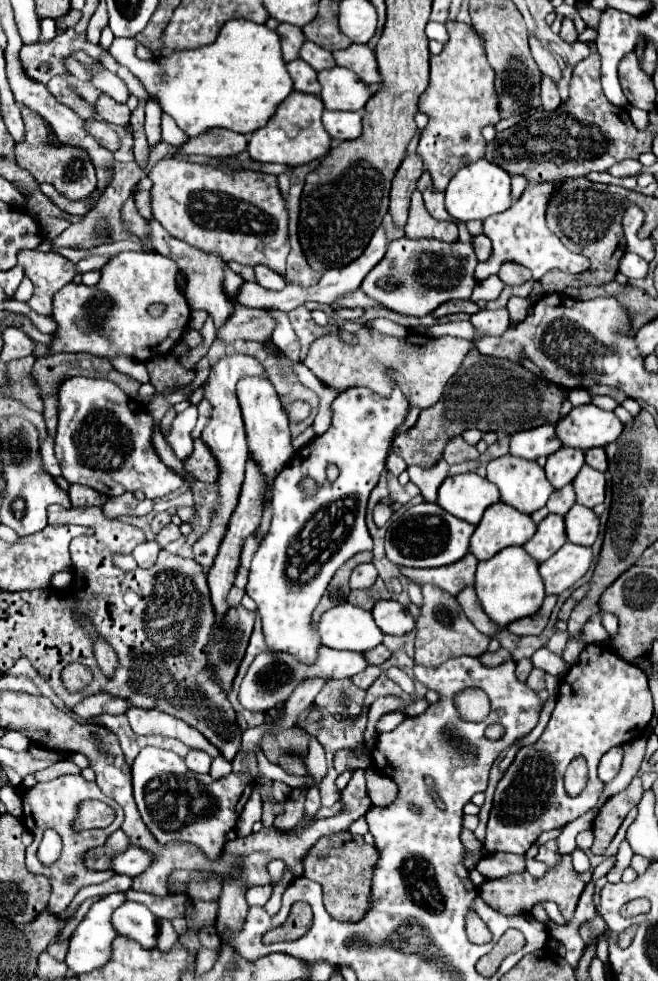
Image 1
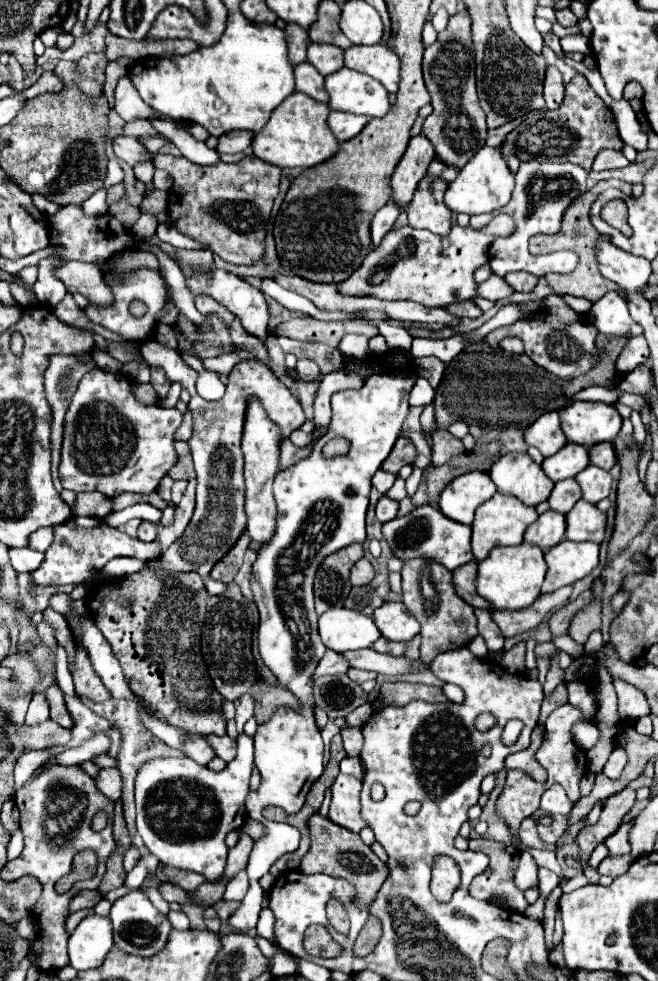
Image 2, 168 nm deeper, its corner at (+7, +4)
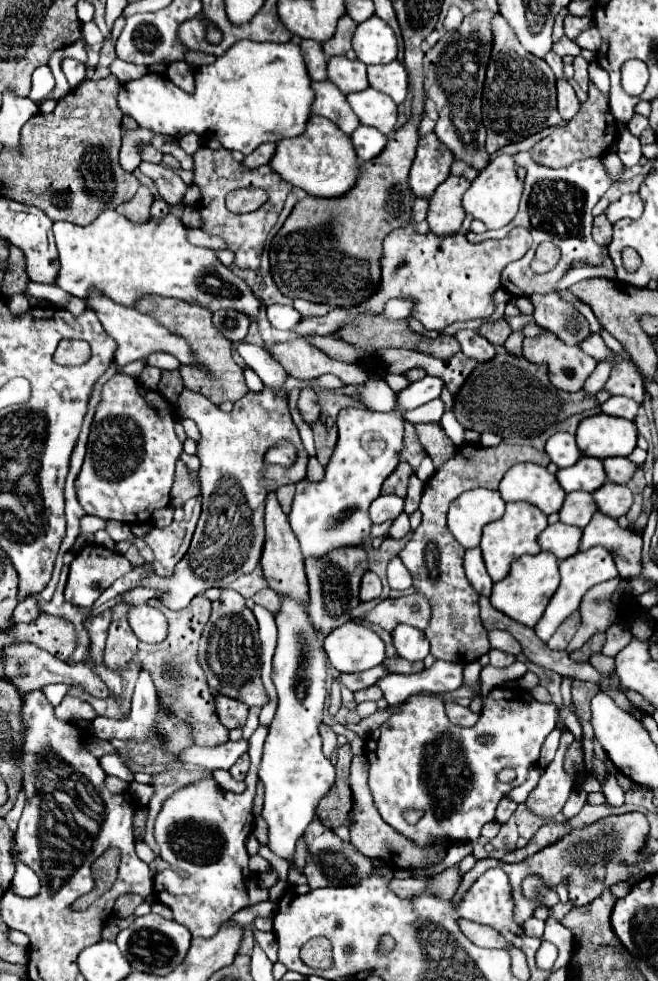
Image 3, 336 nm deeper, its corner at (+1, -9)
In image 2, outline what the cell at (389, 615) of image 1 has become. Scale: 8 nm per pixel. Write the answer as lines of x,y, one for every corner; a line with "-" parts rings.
385,602
375,610
373,620
381,634
393,642
409,642
421,630
419,622
407,612
405,604
401,602

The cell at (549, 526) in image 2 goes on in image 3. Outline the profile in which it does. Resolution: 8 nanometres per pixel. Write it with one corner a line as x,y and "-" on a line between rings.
555,523
555,525
547,525
547,529
537,537
537,543
541,545
543,551
549,551
559,561
563,561
569,555
577,553
579,539
581,539
581,529
579,527
571,527
571,525
565,525
565,523

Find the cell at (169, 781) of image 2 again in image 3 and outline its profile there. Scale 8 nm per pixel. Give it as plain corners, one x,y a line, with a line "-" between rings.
257,727
249,739
253,759
243,793
225,791
213,777
205,777
169,795
155,819
153,837
159,845
159,857
171,865
171,869
155,875
157,901
171,907
175,919
185,925
193,937
209,939
235,911
267,901
267,889
257,885
257,875
247,867
249,853
245,849
245,841
253,831
253,799
265,737
267,727

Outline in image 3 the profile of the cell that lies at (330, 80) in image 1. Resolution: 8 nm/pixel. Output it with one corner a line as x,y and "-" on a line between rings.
367,87
363,91
349,93
347,103
351,105
351,109
355,111
363,125
375,127
385,135
393,131
397,121
397,105
389,95

